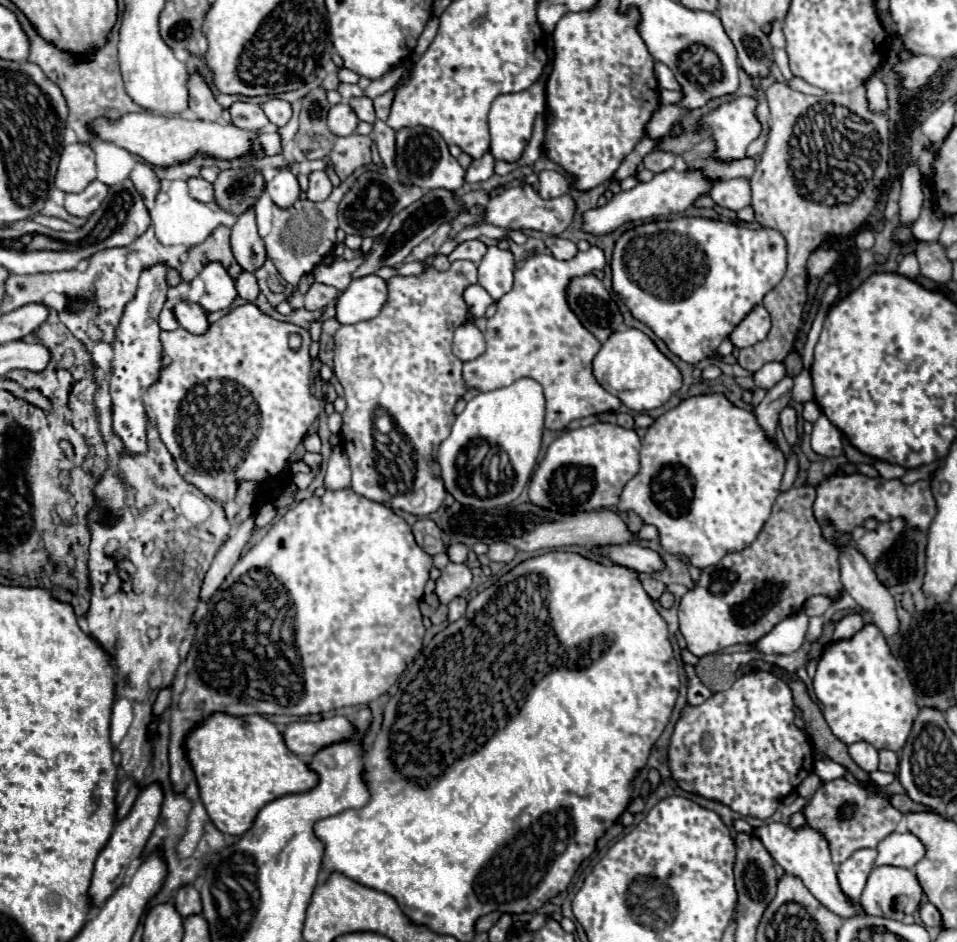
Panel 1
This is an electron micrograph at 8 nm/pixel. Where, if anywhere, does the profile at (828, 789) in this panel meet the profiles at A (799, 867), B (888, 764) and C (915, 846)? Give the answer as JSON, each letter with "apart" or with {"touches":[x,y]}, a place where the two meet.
{"A":{"touches":[827,844]},"B":"apart","C":{"touches":[885,836]}}

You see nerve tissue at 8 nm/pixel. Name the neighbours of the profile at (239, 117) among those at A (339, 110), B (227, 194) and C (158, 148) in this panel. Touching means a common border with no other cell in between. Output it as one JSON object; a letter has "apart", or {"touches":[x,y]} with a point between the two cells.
{"A":"apart","B":"apart","C":{"touches":[247,129]}}

